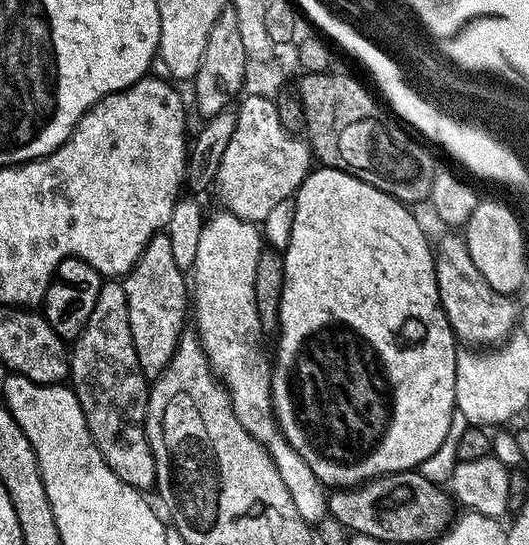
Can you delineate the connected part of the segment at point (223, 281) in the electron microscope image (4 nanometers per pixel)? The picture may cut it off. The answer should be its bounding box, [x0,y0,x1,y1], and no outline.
[193,208,328,524]

